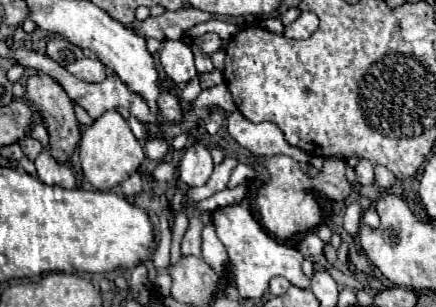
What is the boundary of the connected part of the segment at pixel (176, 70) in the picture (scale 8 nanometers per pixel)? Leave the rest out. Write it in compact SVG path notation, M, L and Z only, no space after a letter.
M163 41L163 47L159 51L161 65L165 73L175 83L189 83L197 77L197 69L193 63L193 51L183 41Z

